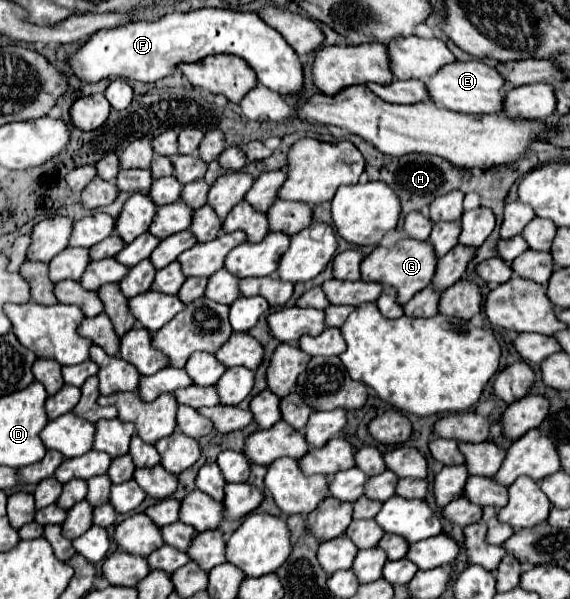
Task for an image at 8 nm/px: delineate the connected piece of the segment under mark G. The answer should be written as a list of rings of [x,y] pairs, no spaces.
[[[399,239],[393,247],[377,247],[367,259],[361,263],[361,279],[377,281],[383,285],[391,285],[397,289],[397,301],[405,305],[415,293],[429,287],[437,269],[435,247],[429,241],[415,241],[415,239]]]

